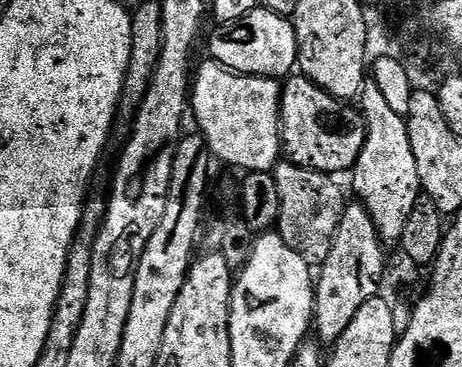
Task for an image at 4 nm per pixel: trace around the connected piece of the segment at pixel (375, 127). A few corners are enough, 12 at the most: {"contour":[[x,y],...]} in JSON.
{"contour":[[376,80],[358,98],[368,125],[350,170],[385,243],[422,195],[408,122]]}

